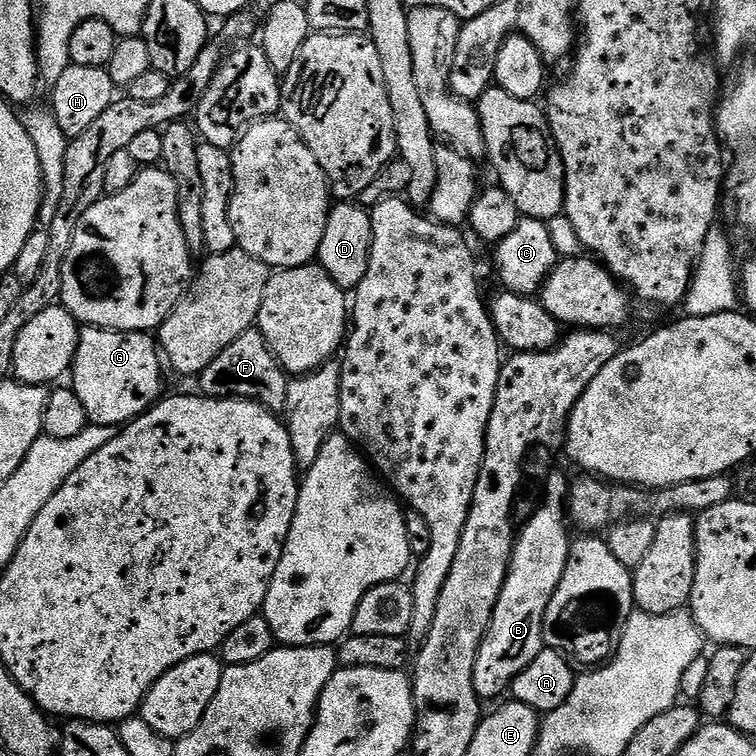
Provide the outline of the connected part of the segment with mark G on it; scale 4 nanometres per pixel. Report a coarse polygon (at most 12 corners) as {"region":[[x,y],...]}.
{"region":[[84,326],[70,387],[116,428],[161,399],[149,333]]}

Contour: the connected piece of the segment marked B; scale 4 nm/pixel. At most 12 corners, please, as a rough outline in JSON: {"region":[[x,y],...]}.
{"region":[[548,500],[519,529],[474,662],[488,702],[545,647],[570,520]]}

